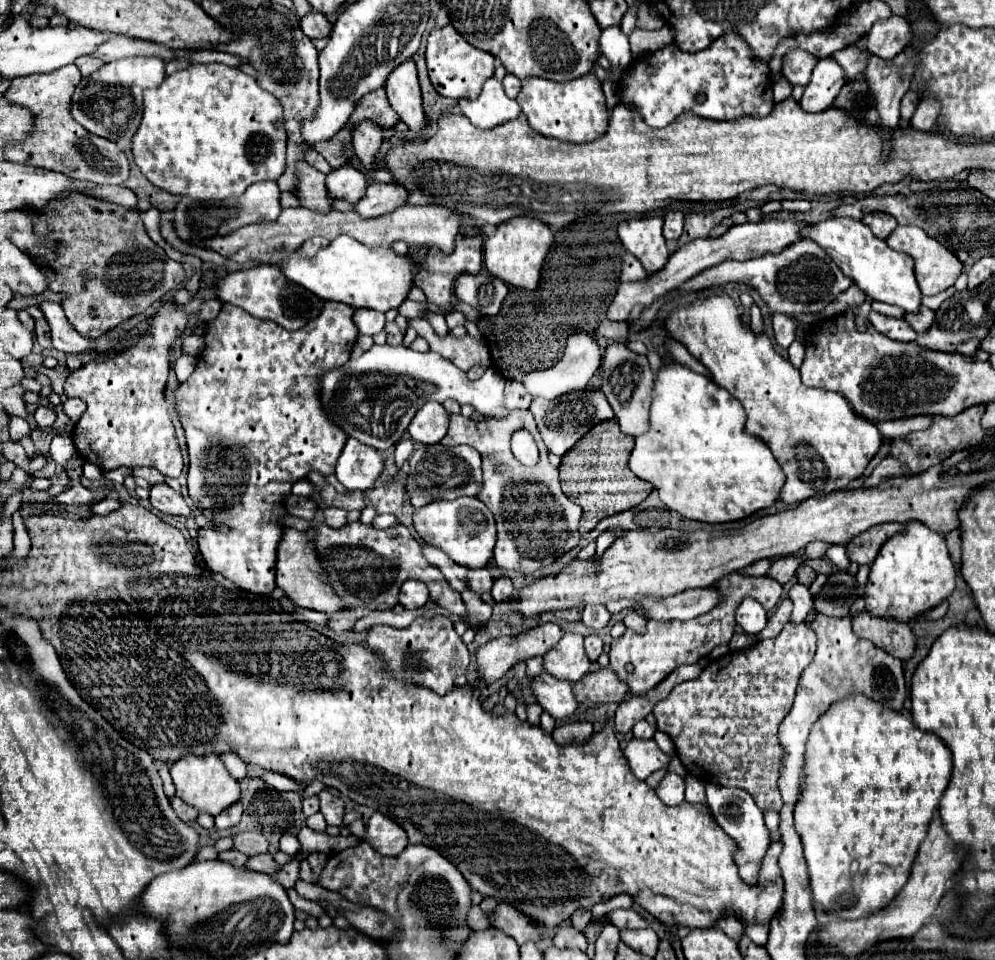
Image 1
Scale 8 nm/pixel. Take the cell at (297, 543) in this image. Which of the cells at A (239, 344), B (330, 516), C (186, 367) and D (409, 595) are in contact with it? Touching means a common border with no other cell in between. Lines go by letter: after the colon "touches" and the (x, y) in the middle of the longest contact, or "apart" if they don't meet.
A: touches (275, 555)
B: apart
C: apart
D: apart

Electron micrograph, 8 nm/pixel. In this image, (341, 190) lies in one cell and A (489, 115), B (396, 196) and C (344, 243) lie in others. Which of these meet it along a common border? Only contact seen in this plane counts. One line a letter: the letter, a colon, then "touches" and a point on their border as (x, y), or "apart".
A: apart
B: touches (363, 194)
C: apart

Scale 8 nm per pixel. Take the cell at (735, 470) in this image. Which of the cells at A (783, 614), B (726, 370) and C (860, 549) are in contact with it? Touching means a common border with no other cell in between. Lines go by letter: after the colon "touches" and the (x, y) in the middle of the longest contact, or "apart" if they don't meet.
A: apart
B: touches (745, 414)
C: apart

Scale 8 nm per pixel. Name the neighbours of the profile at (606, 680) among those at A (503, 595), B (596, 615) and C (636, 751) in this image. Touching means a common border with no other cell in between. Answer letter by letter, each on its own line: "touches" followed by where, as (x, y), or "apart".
A: apart
B: apart
C: apart

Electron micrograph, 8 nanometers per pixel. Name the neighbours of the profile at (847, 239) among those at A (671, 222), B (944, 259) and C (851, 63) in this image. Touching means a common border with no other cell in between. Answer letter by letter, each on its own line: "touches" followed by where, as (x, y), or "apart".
A: apart
B: touches (912, 260)
C: apart

